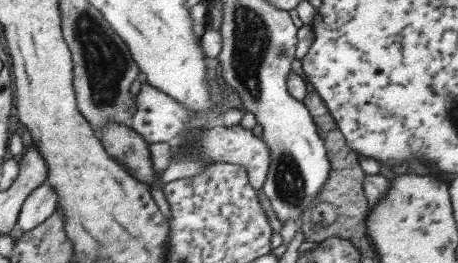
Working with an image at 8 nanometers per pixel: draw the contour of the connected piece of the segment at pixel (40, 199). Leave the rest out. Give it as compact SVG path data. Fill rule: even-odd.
M46 182L36 188L27 198L27 202L24 203L23 210L19 216L18 226L23 233L37 228L48 220L59 208L58 200L60 200L58 191L54 189L52 183Z

